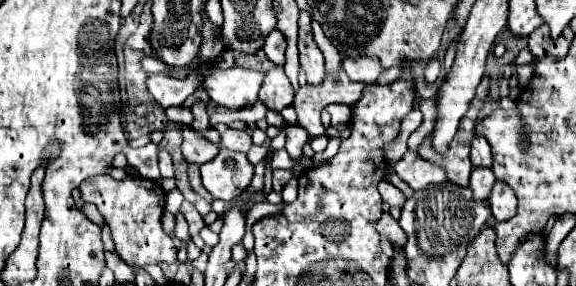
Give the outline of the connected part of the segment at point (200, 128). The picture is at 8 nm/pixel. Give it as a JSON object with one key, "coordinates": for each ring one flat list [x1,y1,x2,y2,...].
{"coordinates":[[194,102,190,110,192,110,192,114,194,114,194,124,192,124,192,128,194,128,196,132,204,132,204,130,208,130,210,124,208,124,206,104,204,104,204,102]]}

